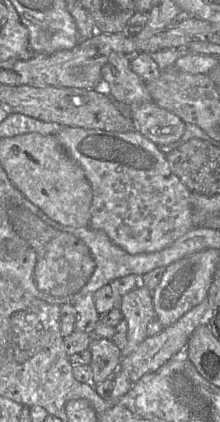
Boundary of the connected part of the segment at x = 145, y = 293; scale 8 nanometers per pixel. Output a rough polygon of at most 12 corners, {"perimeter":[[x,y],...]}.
{"perimeter":[[140,286],[119,308],[127,321],[122,358],[147,337],[155,318],[153,292]]}

